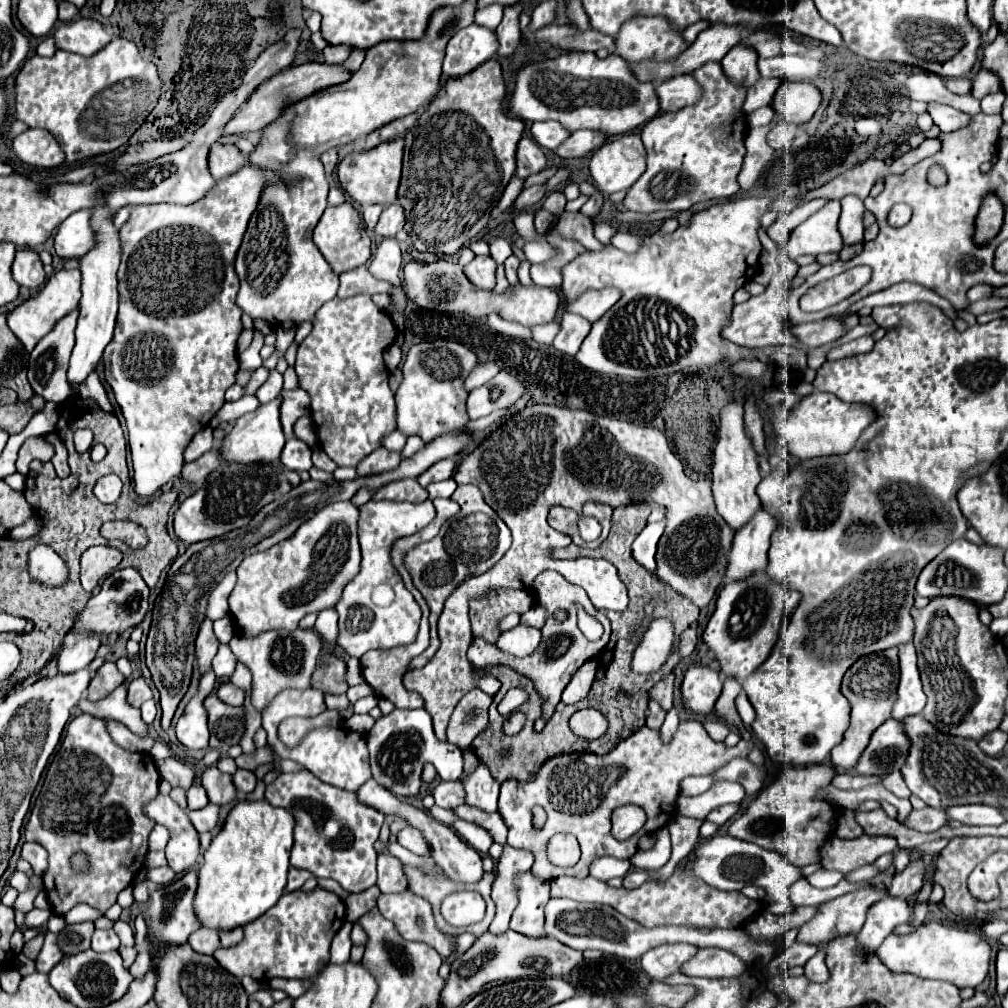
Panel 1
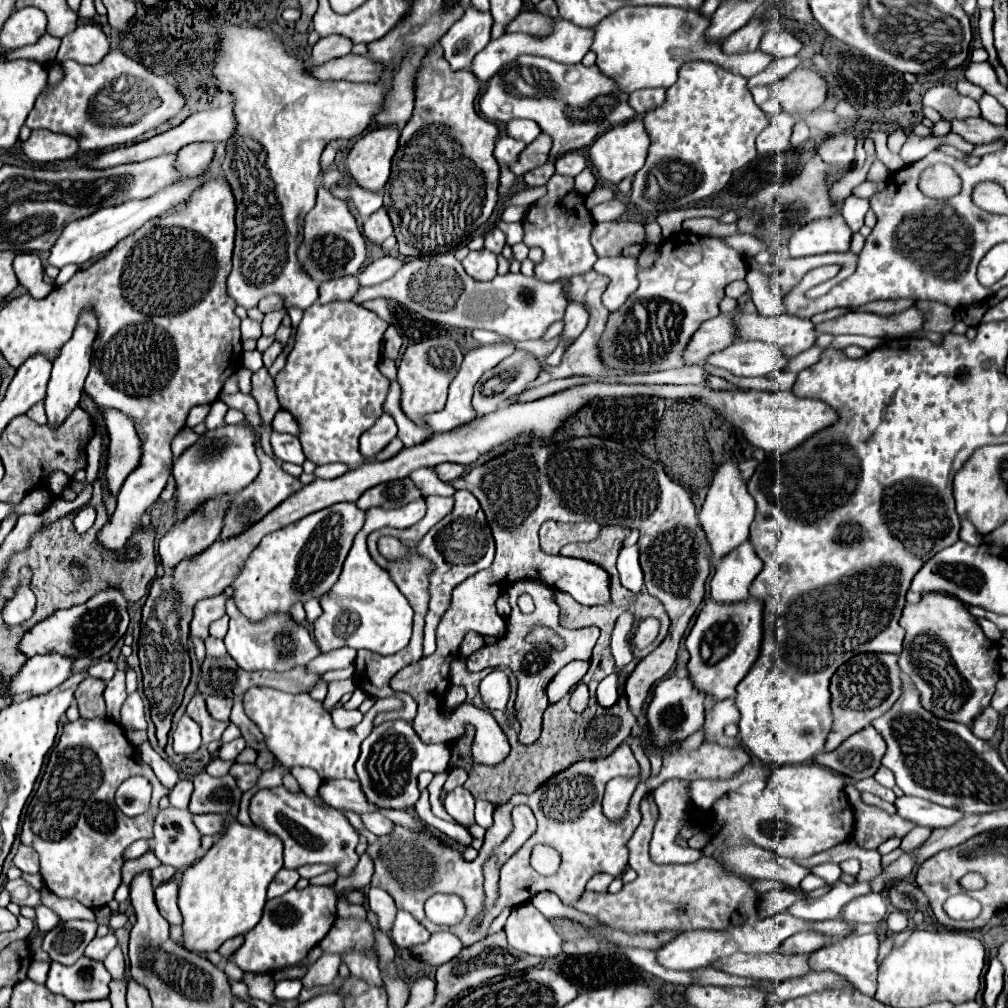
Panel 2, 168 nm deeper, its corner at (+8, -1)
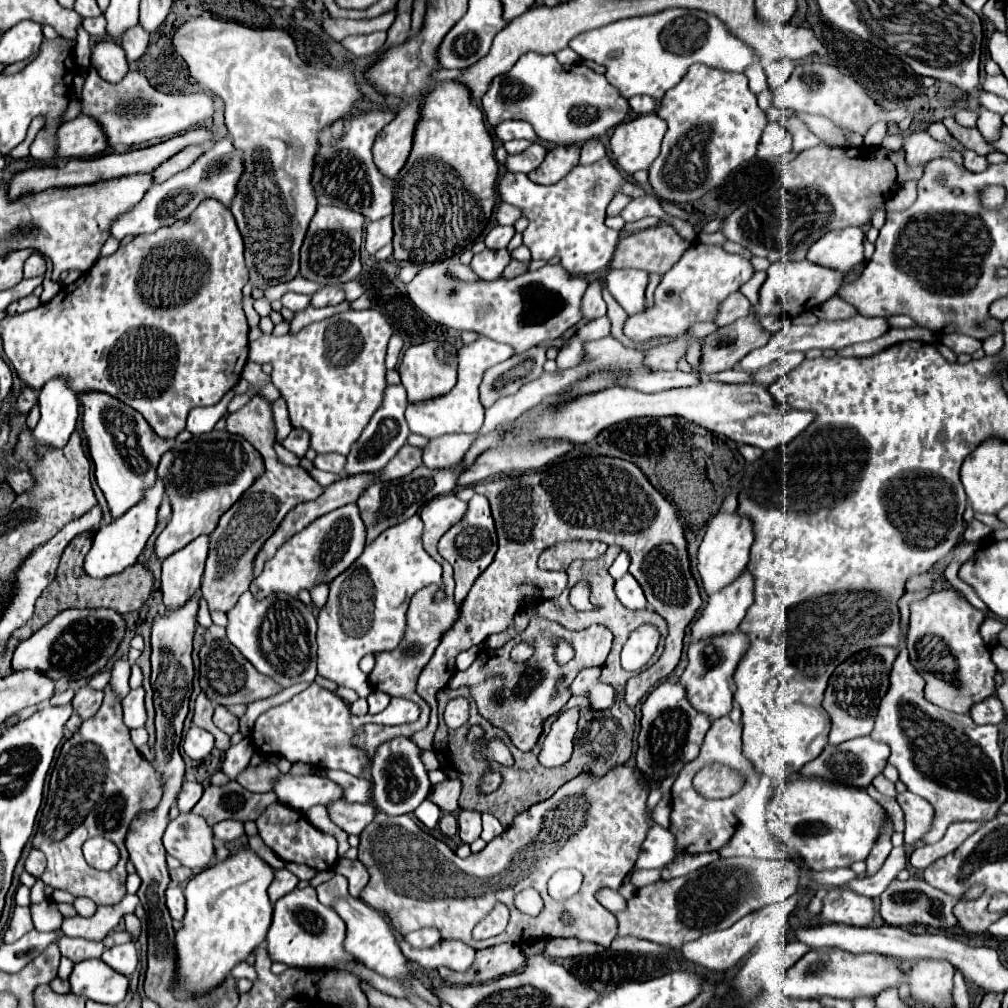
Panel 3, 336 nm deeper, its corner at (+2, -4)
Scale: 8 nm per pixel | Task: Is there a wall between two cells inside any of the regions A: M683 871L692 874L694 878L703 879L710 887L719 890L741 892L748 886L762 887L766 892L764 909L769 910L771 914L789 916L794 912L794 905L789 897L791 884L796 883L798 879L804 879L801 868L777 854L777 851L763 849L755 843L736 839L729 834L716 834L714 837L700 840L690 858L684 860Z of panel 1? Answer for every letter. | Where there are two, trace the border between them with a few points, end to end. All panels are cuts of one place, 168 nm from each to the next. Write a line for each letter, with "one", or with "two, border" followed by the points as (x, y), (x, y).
A: one

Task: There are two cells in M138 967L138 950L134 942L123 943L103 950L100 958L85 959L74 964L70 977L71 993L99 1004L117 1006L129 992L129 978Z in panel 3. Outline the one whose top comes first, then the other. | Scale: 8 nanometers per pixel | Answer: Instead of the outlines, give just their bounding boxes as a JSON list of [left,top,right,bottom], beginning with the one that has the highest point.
[[100,942,138,978],[70,958,129,1006]]

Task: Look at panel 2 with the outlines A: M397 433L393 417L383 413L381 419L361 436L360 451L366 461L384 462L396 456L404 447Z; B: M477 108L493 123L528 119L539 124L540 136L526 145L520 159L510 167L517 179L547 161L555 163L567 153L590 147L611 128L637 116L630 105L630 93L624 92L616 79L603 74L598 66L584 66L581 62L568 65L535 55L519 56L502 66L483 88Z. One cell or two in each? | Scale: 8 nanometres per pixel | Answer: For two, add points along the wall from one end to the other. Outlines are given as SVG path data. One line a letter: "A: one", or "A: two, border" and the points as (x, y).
A: two, border (396, 437), (383, 448), (371, 459)
B: two, border (542, 133), (549, 135), (552, 140), (552, 147), (547, 156), (548, 160)

